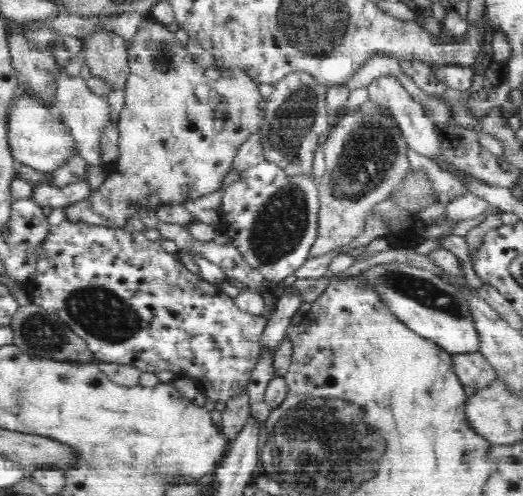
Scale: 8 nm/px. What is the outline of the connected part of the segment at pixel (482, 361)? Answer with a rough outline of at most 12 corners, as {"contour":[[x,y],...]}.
{"contour":[[480,351],[452,354],[463,386],[484,388],[497,379]]}

